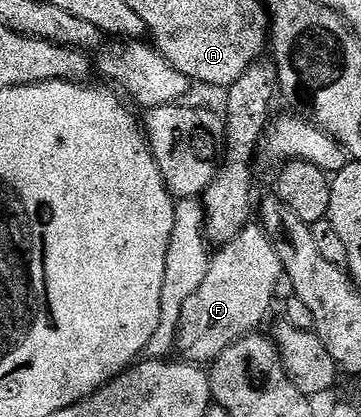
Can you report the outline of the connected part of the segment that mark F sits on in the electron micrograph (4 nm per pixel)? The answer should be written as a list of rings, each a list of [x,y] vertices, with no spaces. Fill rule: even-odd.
[[[244,227],[232,241],[209,260],[207,277],[203,285],[183,301],[183,313],[177,326],[176,354],[184,362],[198,365],[212,364],[223,349],[235,345],[237,339],[256,332],[257,327],[275,306],[275,284],[283,274],[279,253],[275,253],[273,240],[264,227]]]

